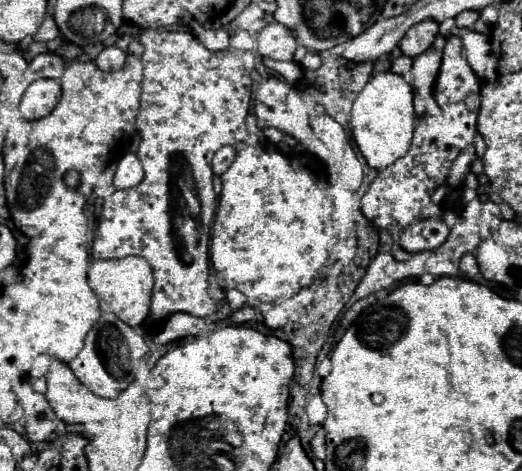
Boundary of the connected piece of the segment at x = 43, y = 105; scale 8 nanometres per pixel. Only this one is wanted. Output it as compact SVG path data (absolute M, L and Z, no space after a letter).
M48 78L34 80L22 94L18 102L18 112L24 120L44 118L56 106L58 96L60 96L58 80L48 80Z

